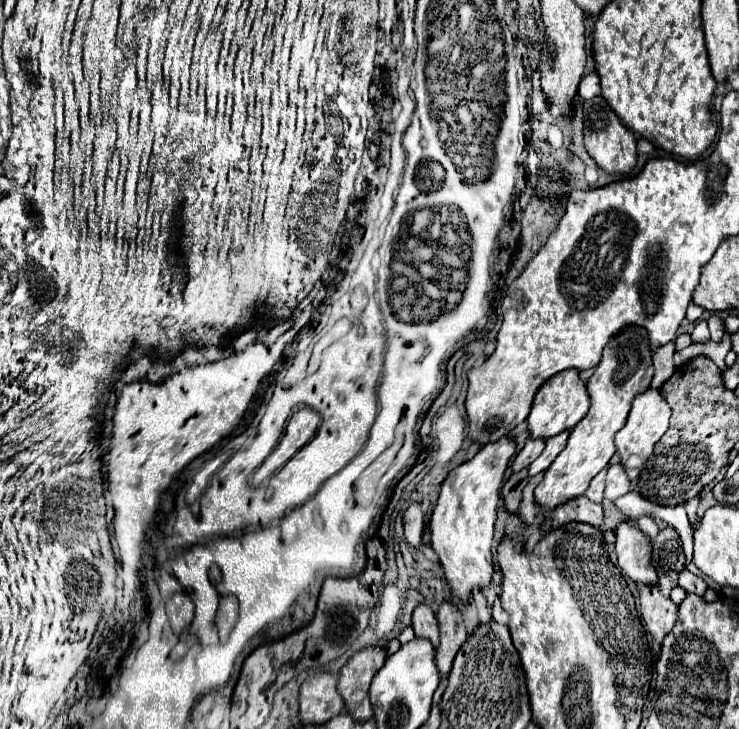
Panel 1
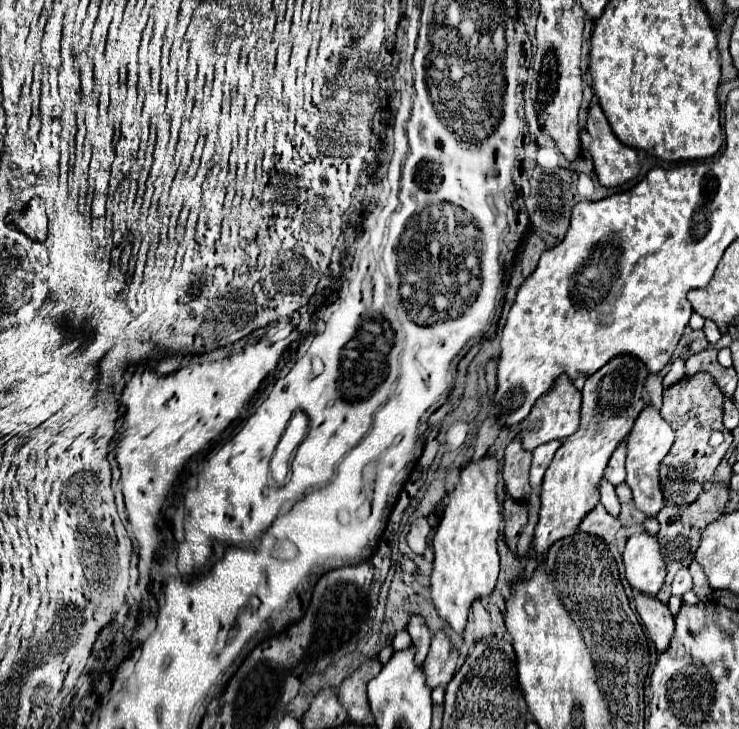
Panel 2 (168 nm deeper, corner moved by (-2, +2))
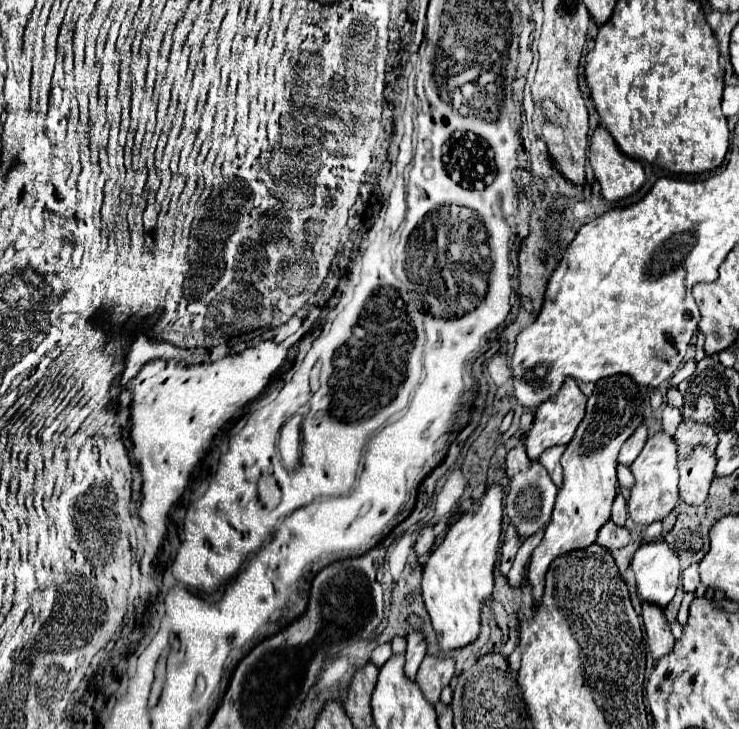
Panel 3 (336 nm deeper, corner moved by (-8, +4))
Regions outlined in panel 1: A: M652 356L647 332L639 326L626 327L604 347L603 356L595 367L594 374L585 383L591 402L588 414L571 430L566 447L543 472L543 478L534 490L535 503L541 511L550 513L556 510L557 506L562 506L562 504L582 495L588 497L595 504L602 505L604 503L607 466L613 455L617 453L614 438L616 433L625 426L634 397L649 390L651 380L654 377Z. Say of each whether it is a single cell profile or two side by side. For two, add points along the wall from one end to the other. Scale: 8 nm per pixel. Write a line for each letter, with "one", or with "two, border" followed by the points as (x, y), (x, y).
A: two, border (606, 469), (602, 469), (589, 482), (585, 489), (585, 494)

